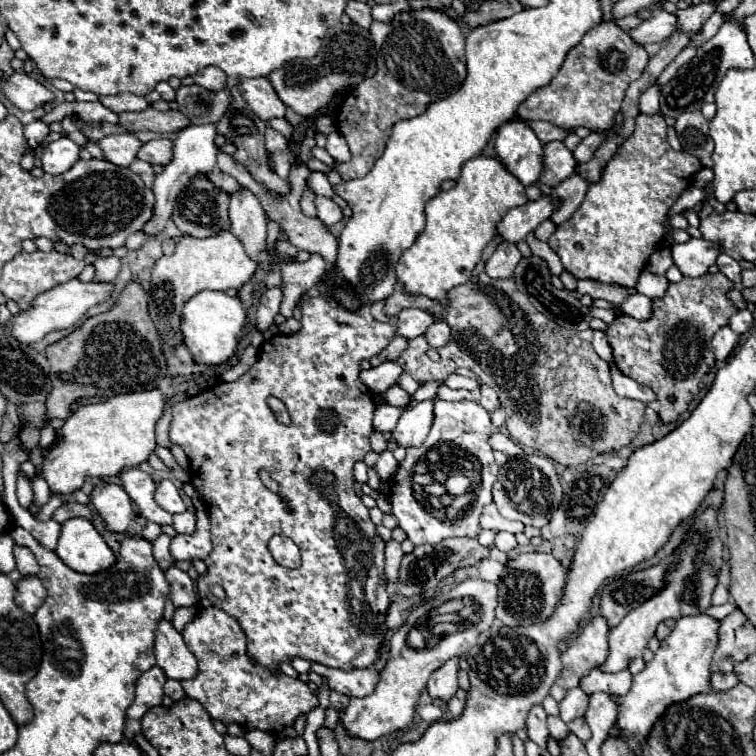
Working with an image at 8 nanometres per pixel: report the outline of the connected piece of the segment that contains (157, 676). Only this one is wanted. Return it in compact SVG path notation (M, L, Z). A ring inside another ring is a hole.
M153 665L149 671L141 673L141 677L137 679L137 687L135 687L135 701L129 707L127 717L141 719L149 709L153 709L155 705L161 705L165 681L167 681L167 677L165 677L163 669L159 669L157 665Z

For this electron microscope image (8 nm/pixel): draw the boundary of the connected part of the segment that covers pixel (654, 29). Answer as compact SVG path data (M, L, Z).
M659 11L651 19L643 21L637 29L633 29L631 39L641 45L661 43L661 41L667 41L675 31L677 31L677 17L667 11Z

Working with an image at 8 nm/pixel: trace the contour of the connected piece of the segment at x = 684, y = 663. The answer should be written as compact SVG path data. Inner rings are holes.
M707 613L677 619L675 629L665 641L661 641L661 647L655 653L653 661L649 661L641 673L633 675L631 691L617 699L619 715L615 727L635 753L639 753L653 723L671 703L689 699L691 695L703 691L711 691L711 659L719 643L719 625L721 621L709 617Z

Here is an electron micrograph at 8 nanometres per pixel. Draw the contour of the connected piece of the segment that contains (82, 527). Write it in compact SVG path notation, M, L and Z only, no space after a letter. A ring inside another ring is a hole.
M69 519L61 525L55 553L77 573L99 573L115 563L115 553L87 519Z

